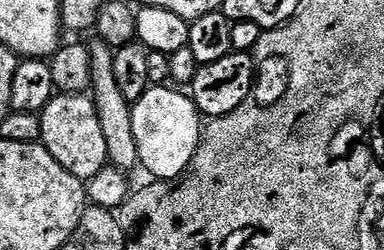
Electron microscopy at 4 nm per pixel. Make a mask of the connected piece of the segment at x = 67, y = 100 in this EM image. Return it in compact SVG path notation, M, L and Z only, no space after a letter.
M57 93L39 113L42 132L40 142L75 178L87 180L98 176L102 168L109 165L106 139L102 133L102 123L98 121L96 105L88 94Z

